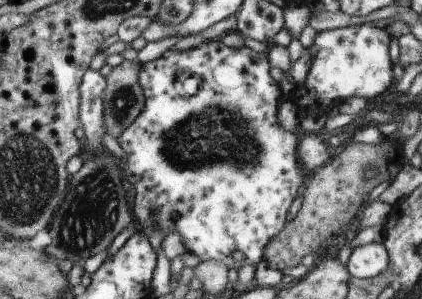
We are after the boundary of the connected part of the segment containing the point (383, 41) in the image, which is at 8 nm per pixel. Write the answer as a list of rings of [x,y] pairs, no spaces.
[[[369,23],[319,32],[314,44],[306,50],[313,55],[313,65],[307,81],[299,87],[297,107],[309,109],[305,118],[327,116],[349,97],[375,99],[387,93],[395,81],[391,40],[387,29]]]

